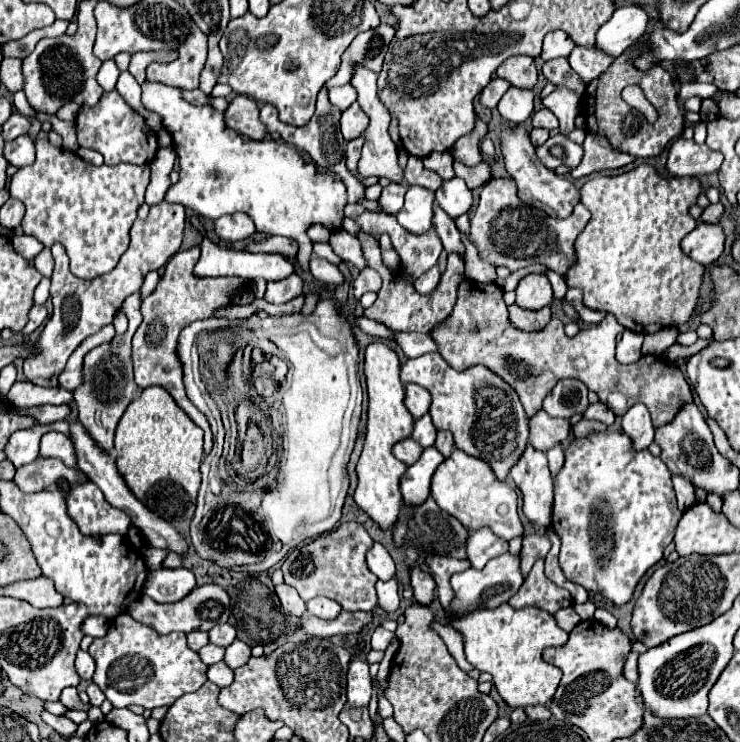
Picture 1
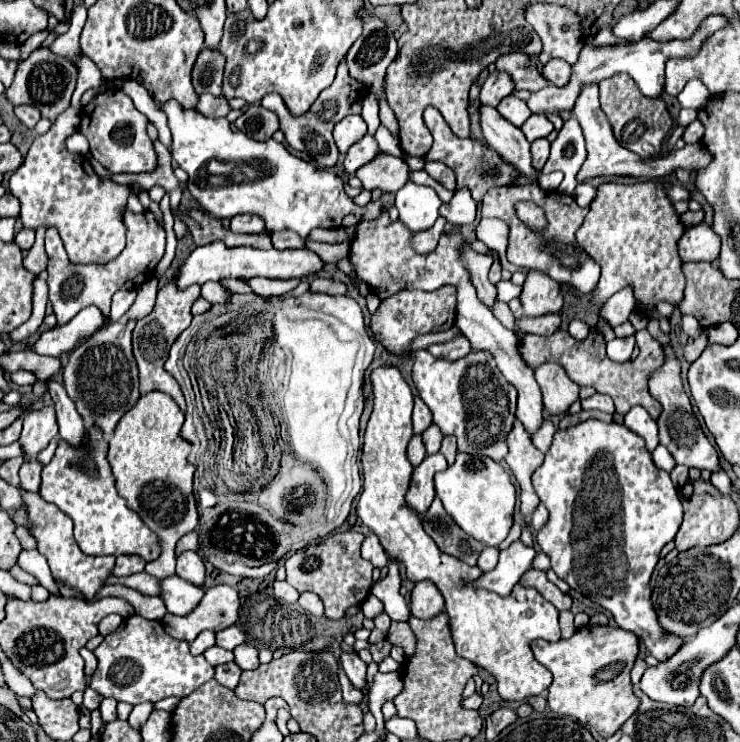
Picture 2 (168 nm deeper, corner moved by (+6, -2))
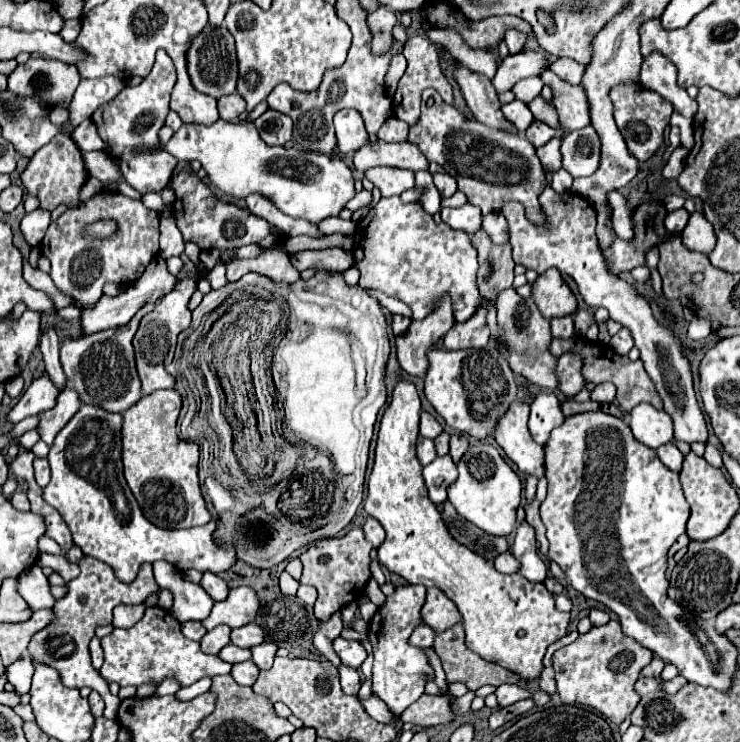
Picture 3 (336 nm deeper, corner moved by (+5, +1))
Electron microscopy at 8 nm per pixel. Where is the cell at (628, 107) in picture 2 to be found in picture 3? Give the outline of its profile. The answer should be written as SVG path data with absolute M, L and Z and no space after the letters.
M640 83L630 85L618 85L612 89L610 99L614 103L614 119L616 125L628 145L628 151L642 163L648 161L664 143L664 129L670 123L672 115L672 103L668 103L664 97L660 97L654 91L644 89Z

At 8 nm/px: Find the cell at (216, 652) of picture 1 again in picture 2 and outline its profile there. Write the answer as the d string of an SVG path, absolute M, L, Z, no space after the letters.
M219 646L207 648L203 656L205 656L205 660L207 660L209 664L213 664L213 666L217 666L217 664L225 664L225 662L231 662L231 660L233 660L233 652L223 650L223 648L219 648Z

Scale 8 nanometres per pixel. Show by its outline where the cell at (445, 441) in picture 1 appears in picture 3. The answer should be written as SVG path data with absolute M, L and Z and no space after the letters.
M462 433L452 435L452 439L450 439L450 457L458 463L458 461L460 461L460 457L466 453L468 445L470 445L468 435L462 435Z

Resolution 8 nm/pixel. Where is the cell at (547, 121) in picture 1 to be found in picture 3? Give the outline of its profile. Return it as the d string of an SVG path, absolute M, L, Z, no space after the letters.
M534 121L534 123L530 125L530 129L526 129L526 139L528 139L536 149L542 147L542 145L546 145L554 135L556 135L554 129L546 127L546 123L542 123L542 121Z

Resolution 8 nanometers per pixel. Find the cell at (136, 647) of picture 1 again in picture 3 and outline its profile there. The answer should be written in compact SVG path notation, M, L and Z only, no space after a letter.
M158 605L148 607L144 617L134 627L114 629L110 635L106 635L102 639L102 649L104 649L104 665L100 673L106 681L120 683L120 687L126 685L140 687L146 681L160 683L166 677L174 677L186 687L202 677L226 675L232 671L230 663L222 661L218 655L206 655L200 649L198 641L186 639L174 615Z

